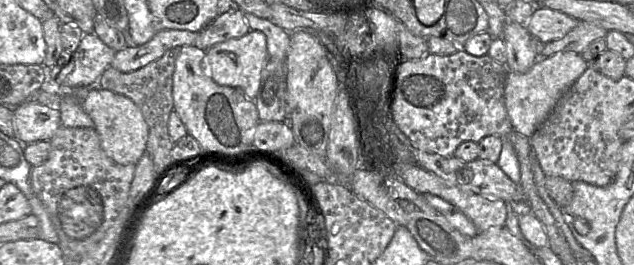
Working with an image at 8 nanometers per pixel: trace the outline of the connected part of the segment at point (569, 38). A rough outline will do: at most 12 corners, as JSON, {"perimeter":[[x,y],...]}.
{"perimeter":[[587,21],[564,37],[545,44],[542,57],[580,54],[607,30]]}

